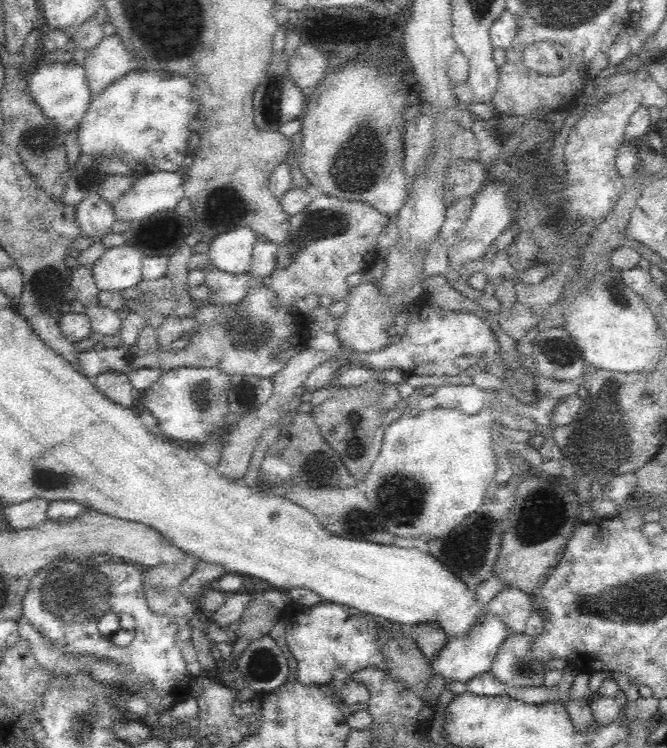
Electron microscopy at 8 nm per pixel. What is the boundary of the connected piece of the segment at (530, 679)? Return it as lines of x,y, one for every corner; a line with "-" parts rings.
528,634
508,636
492,664
492,676
504,686
544,686
546,664
532,654
534,638

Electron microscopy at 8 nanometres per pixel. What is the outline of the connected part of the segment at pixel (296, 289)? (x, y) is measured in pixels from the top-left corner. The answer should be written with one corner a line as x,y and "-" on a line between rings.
310,186
310,194
312,194
314,200
306,206
306,210
302,210
300,214
290,218
290,226
288,226
288,232
286,232
286,242
282,242
278,246
274,274
270,274
270,278
266,278
266,282
270,284
270,288
274,288
278,298
282,298
282,302
286,302
286,304
294,302
294,306
298,308
300,314
304,314
308,318
314,318
316,308
322,304
324,298
330,300
330,304
324,306
324,308
330,308
334,302
340,302
350,294
350,286
346,282
348,276
370,274
376,260
380,258
378,250
376,250
376,246
378,246
376,238
394,220
380,214
378,210
374,210
366,202
344,202
340,198
322,194
322,190
318,190
314,186

